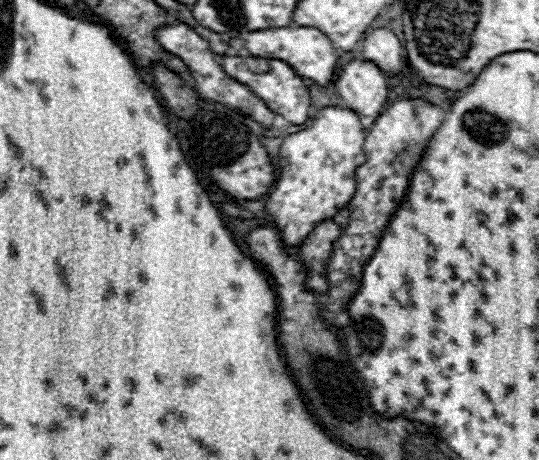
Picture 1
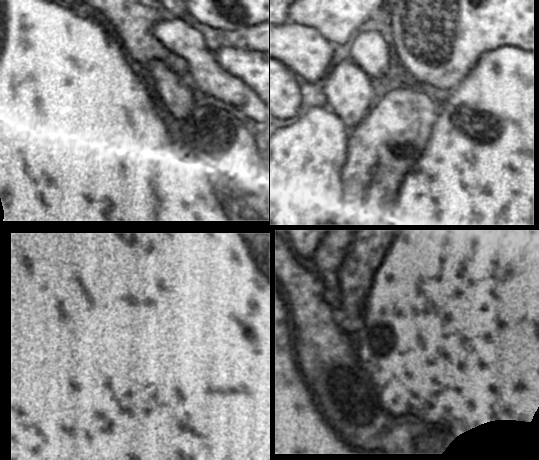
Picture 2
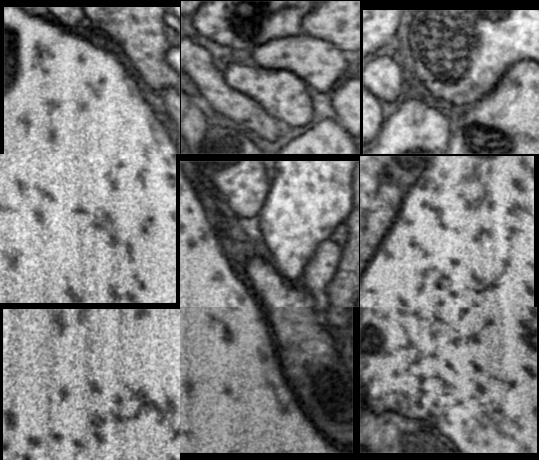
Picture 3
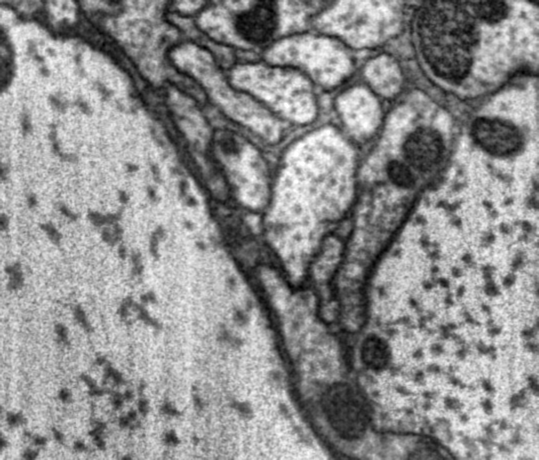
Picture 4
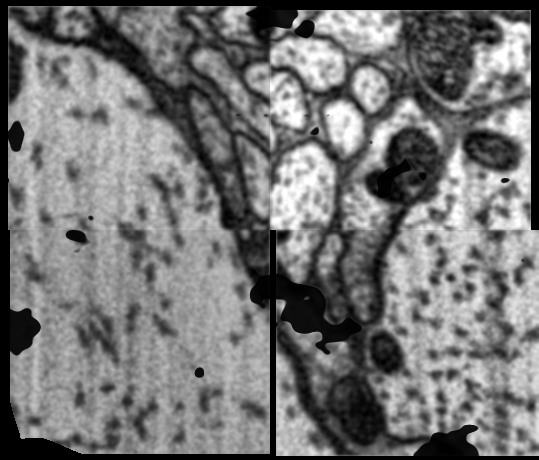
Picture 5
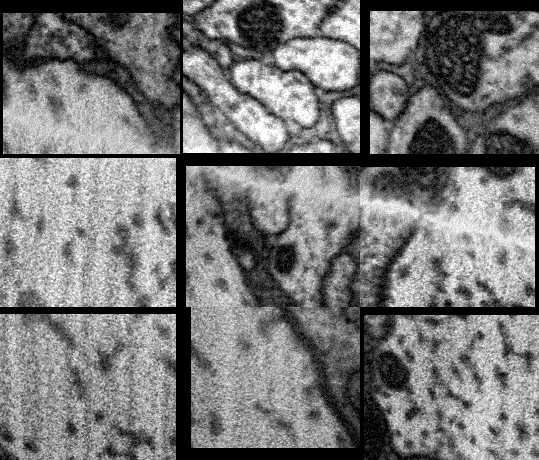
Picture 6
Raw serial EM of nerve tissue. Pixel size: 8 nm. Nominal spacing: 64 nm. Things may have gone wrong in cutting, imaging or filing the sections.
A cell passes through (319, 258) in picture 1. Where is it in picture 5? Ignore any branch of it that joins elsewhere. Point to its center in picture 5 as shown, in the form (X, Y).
(326, 260)

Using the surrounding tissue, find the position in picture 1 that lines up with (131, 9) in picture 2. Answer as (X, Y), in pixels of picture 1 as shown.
(138, 21)

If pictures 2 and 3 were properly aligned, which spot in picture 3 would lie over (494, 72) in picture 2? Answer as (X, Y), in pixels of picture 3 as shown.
(508, 85)

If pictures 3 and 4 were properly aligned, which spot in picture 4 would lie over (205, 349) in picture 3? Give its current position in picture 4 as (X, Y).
(214, 357)

